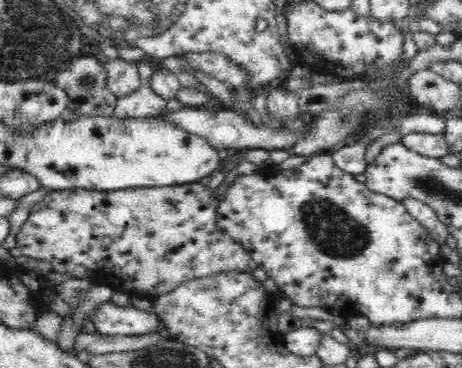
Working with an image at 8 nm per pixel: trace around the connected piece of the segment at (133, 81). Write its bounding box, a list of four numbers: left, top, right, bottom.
[102,57,141,97]

